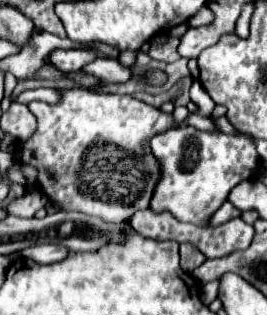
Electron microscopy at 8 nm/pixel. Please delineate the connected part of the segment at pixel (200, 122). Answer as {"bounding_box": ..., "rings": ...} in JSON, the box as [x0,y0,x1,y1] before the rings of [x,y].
{"bounding_box":[187,113,215,131],"rings":[[[189,113],[189,115],[187,115],[187,123],[193,125],[193,127],[197,127],[197,129],[205,129],[205,131],[215,129],[213,121],[209,121],[207,117],[203,117],[203,115],[199,115],[199,113]]]}

